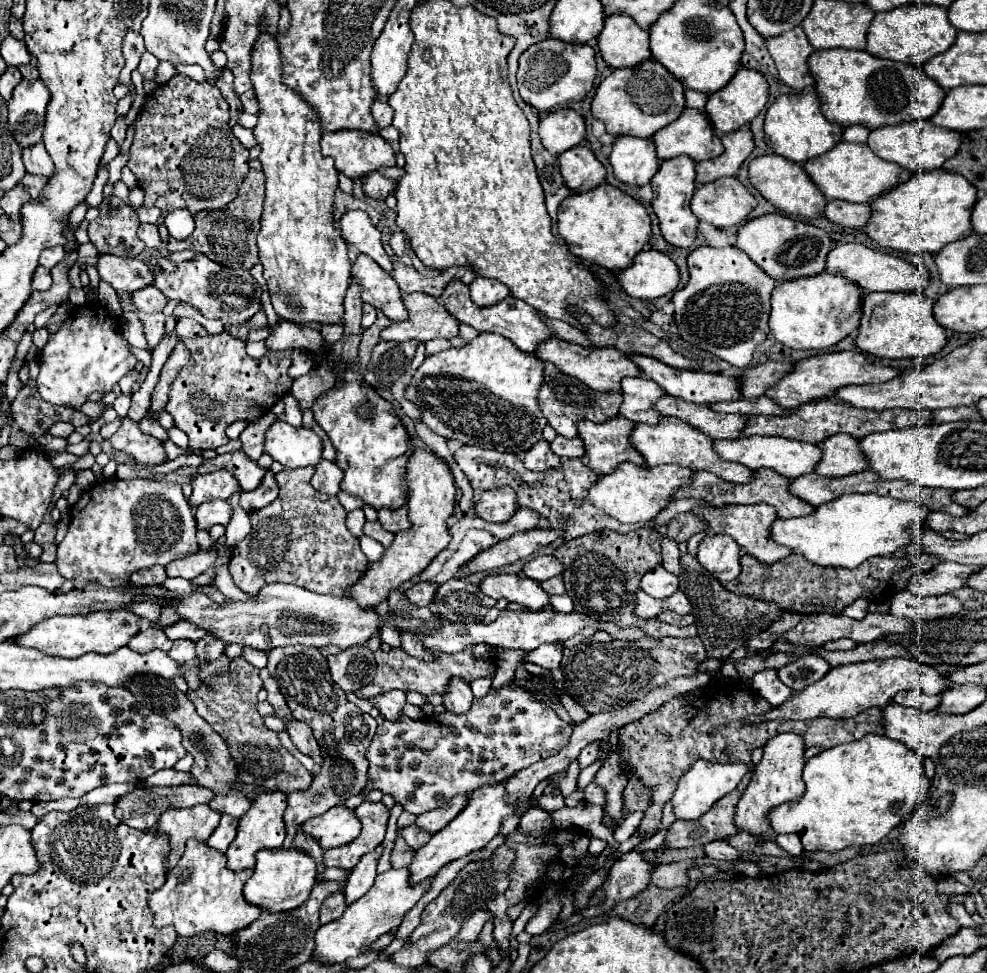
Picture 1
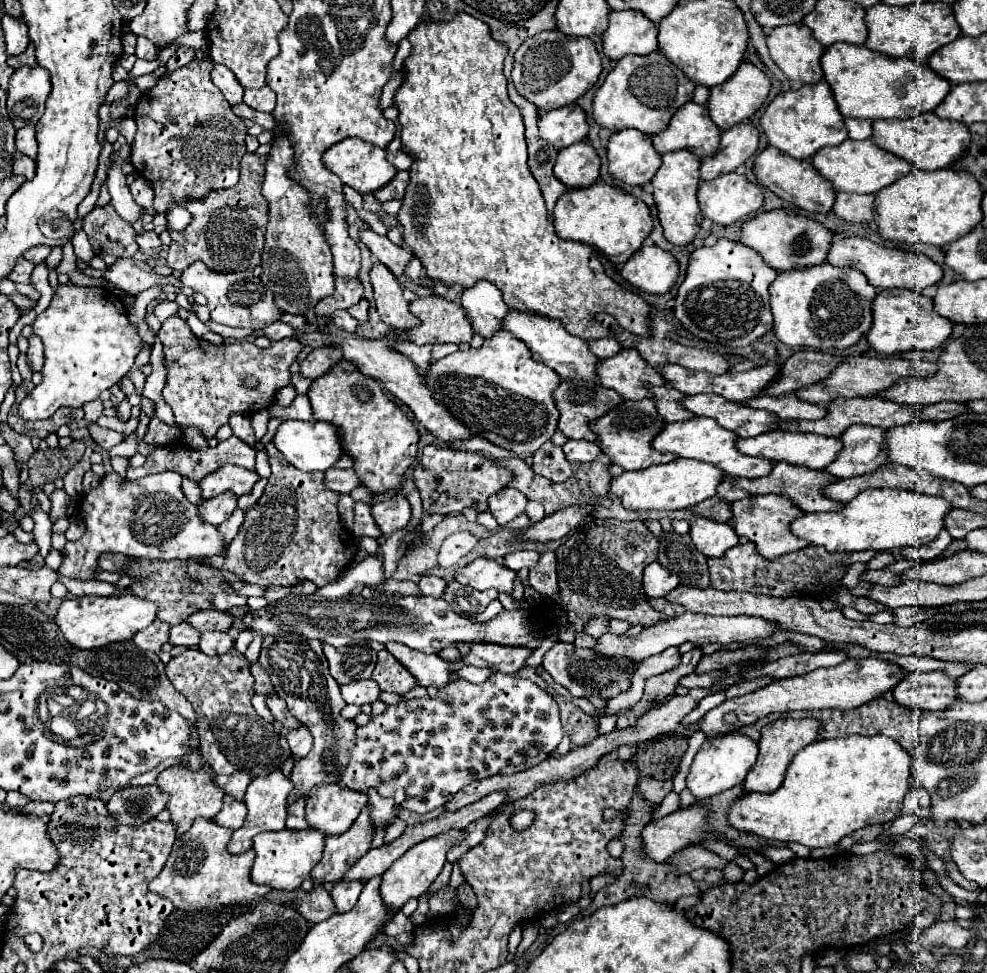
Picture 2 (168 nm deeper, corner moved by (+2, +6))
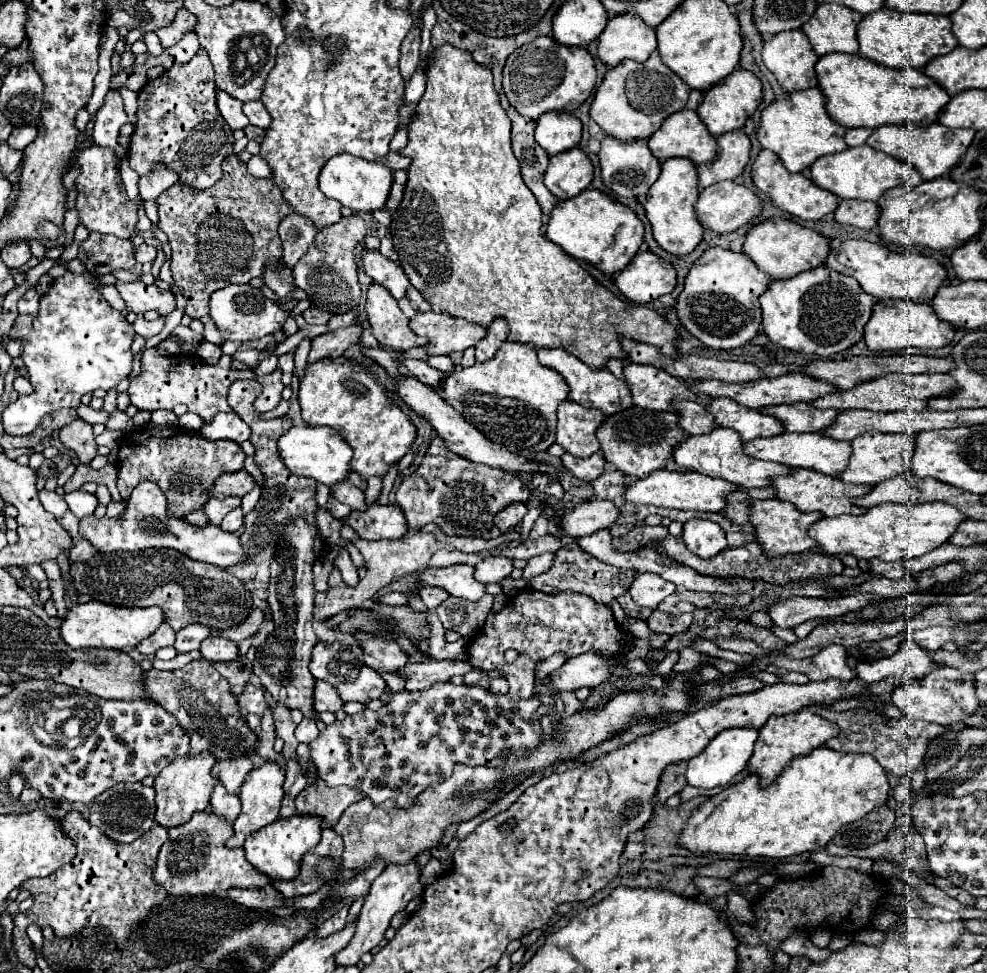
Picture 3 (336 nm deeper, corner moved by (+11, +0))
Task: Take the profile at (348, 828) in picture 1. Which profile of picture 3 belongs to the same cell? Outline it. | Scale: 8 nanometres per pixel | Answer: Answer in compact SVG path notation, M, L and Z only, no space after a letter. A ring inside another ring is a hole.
M315 780L309 784L295 800L299 814L313 814L323 820L323 828L331 828L337 824L345 808L353 802L359 802L365 794L361 790L353 790L349 786L329 788L323 780Z

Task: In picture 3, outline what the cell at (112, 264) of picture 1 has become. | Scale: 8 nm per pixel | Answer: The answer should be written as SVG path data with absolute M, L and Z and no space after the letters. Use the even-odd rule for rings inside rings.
M117 282L115 288L119 290L121 298L127 304L129 312L143 314L147 310L159 310L161 316L167 316L175 310L175 296L171 290L159 290L155 284L137 282Z

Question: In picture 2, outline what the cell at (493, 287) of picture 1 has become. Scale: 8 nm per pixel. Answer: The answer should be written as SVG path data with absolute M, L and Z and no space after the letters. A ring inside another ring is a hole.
M478 282L462 294L462 306L466 308L474 330L482 338L492 338L502 330L502 320L510 312L504 304L500 290L492 282Z

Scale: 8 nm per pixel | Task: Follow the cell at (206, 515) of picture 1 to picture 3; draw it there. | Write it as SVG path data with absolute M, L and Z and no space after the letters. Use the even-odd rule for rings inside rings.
M211 496L207 500L207 504L203 506L203 512L205 512L209 524L217 524L219 526L221 520L223 520L223 516L229 510L233 510L235 506L239 506L239 504L241 504L241 498L223 498L223 500L217 500L215 496Z

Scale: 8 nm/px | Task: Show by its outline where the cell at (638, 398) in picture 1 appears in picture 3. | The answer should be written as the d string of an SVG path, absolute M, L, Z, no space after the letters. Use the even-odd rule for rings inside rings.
M685 400L683 406L675 408L675 412L679 414L679 426L687 434L707 434L715 428L713 416L699 402Z

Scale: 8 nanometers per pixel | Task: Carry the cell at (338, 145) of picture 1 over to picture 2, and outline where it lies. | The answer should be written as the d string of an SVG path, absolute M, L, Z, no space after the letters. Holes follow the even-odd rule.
M346 138L334 144L330 150L326 150L322 160L324 160L324 166L342 180L344 186L354 188L360 194L374 194L396 176L396 168L386 160L386 150L378 146L370 146L360 138Z

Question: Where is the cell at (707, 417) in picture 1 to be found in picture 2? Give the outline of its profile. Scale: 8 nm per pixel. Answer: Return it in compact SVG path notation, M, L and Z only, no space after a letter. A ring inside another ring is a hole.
M696 394L682 400L682 406L696 416L714 418L720 426L742 436L758 436L778 428L778 416L766 410L754 410L750 406L730 402L718 394Z

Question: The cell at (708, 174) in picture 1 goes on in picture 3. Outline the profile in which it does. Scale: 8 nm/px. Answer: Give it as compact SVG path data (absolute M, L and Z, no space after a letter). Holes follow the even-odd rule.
M743 130L721 134L717 138L715 158L711 162L697 166L699 190L721 180L735 180L749 162L749 152L751 152L751 140Z

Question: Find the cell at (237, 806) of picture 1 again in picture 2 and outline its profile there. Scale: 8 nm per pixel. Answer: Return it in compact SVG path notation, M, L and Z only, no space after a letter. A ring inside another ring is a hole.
M234 772L234 774L220 774L220 776L216 776L214 778L216 780L216 784L224 790L224 792L228 792L228 794L232 794L234 798L238 798L238 800L244 800L244 792L246 792L246 786L250 784L250 774L246 774L246 772Z

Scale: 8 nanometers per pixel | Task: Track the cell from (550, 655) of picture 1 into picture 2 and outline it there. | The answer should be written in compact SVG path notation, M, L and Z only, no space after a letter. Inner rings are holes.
M474 644L470 654L460 656L456 664L448 664L450 670L458 672L464 664L488 668L492 672L500 674L514 674L518 672L526 658L532 654L528 648L506 648L506 646L494 646L494 644Z

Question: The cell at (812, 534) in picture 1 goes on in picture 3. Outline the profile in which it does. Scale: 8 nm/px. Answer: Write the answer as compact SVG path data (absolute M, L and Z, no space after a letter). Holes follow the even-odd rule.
M929 502L929 504L877 504L867 508L863 514L843 514L837 518L821 518L809 528L809 538L813 538L825 554L851 554L857 558L873 560L883 558L887 562L893 560L909 560L931 552L949 540L955 532L957 524L963 522L965 516L951 504L945 502Z

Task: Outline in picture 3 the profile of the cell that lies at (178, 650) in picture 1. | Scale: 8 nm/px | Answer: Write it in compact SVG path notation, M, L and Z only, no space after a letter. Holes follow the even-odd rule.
M191 624L185 626L177 632L177 640L175 640L175 650L177 652L191 652L191 650L199 650L199 644L209 636L209 628L201 626L201 624Z

